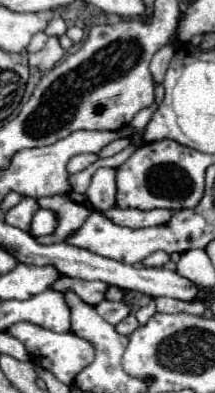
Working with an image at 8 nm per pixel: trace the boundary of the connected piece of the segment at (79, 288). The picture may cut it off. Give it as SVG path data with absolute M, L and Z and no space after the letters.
M64 277L64 279L54 283L56 291L72 289L78 297L82 297L90 305L98 305L106 297L108 287L110 285L106 285L102 281L84 281L84 279L70 279L70 277Z

